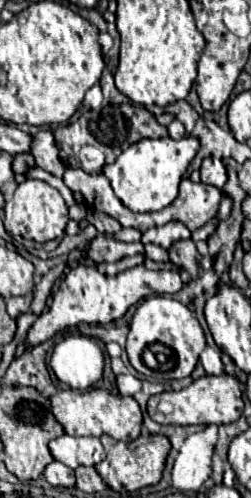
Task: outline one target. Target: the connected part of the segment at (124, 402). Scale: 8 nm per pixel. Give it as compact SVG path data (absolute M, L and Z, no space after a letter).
M90 389L86 393L80 391L58 391L52 401L52 413L56 421L64 427L68 435L92 435L100 437L102 433L114 437L116 441L134 441L140 437L142 429L142 411L140 405L132 397L110 395L104 389Z

